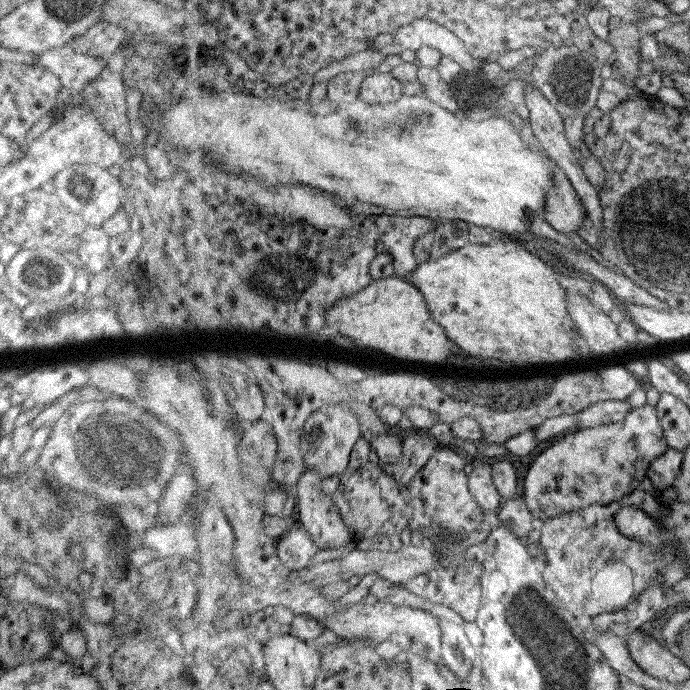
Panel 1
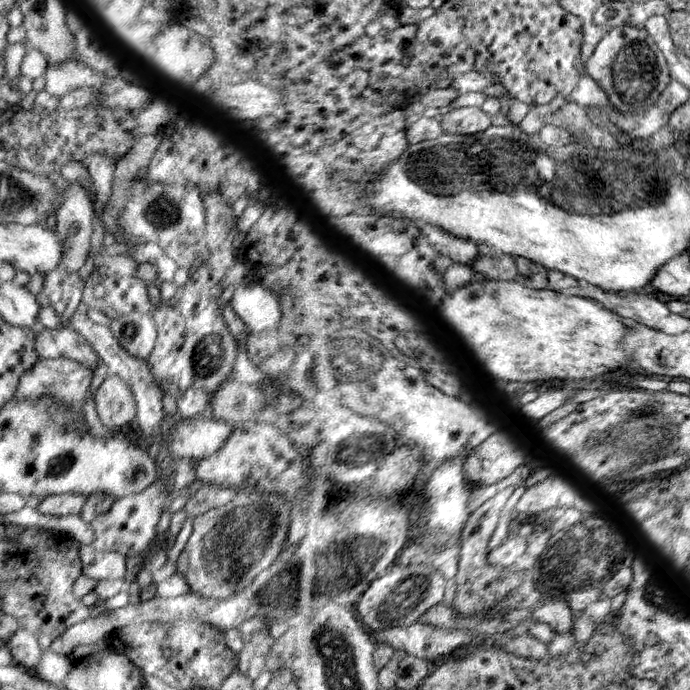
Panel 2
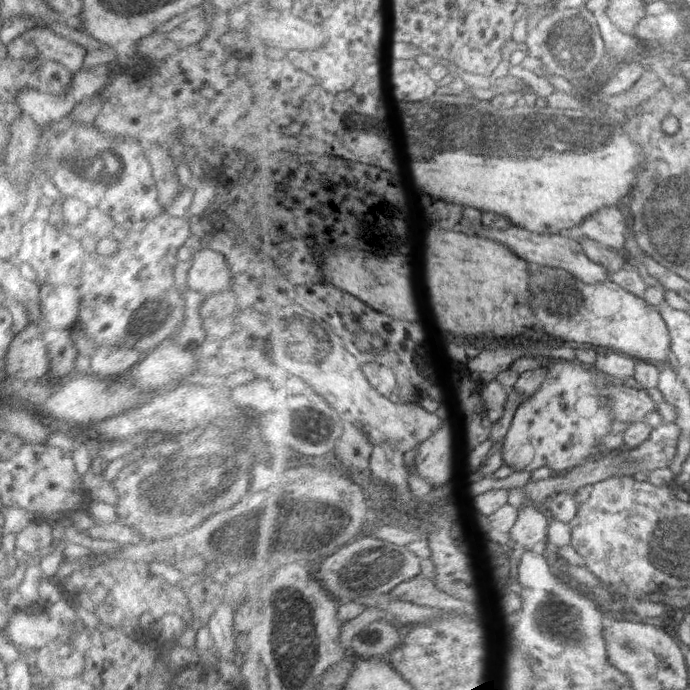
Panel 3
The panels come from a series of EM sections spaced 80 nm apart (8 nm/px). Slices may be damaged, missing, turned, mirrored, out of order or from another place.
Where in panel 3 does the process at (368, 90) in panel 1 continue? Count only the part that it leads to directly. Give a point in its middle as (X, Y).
(413, 87)

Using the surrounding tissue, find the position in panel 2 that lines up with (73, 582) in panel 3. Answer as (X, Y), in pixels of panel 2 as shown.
(129, 636)

